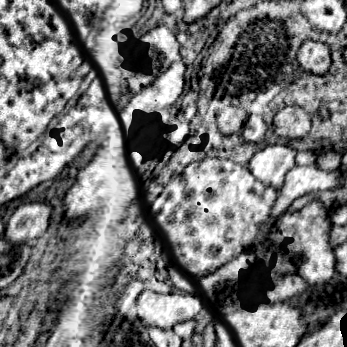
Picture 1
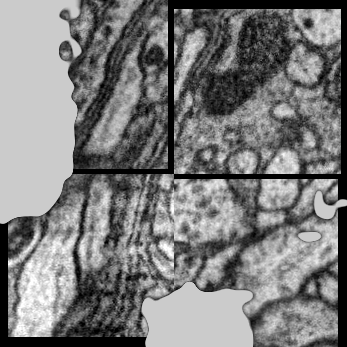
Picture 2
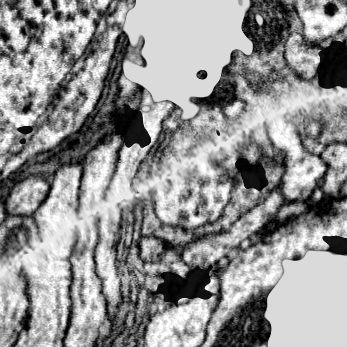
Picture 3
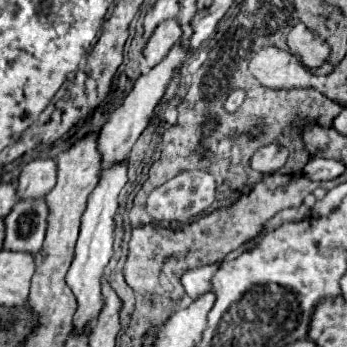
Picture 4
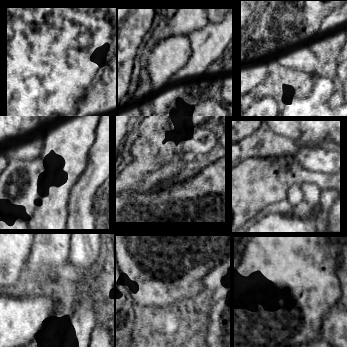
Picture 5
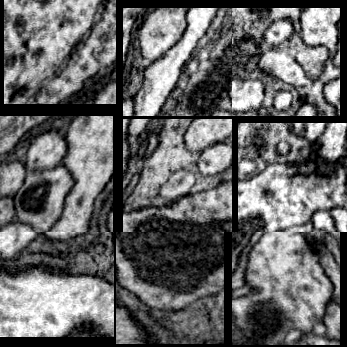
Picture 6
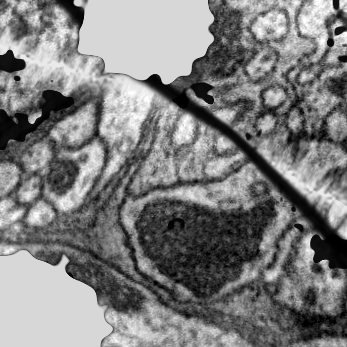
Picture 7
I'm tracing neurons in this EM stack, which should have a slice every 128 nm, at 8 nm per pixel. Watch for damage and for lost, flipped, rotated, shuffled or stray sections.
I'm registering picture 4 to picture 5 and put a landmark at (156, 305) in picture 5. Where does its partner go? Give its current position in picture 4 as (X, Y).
(162, 308)

